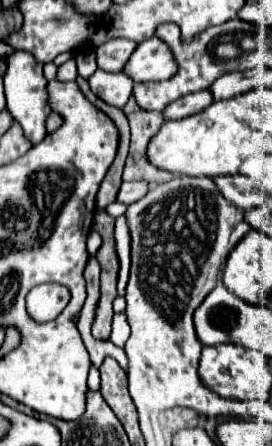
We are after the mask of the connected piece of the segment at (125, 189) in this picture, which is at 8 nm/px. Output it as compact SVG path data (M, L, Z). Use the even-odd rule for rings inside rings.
M131 181L123 183L121 189L119 189L119 195L117 195L117 201L125 203L125 205L131 205L133 201L147 195L149 189L151 189L151 183L131 183Z

